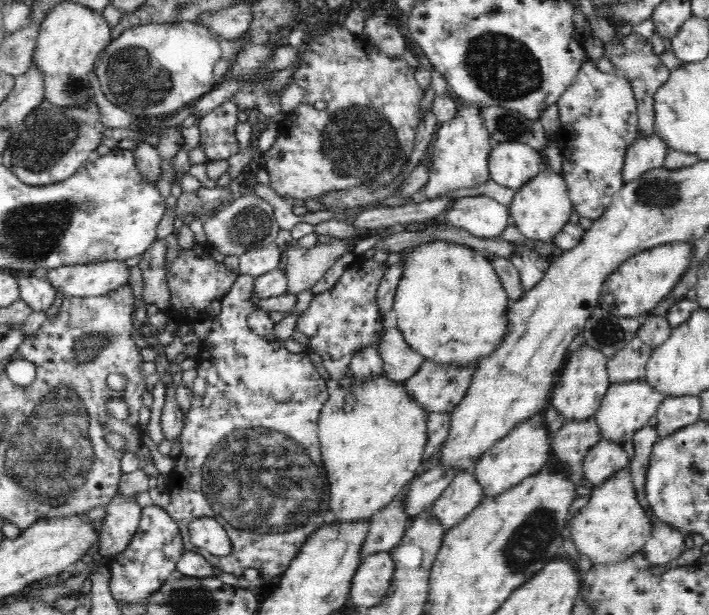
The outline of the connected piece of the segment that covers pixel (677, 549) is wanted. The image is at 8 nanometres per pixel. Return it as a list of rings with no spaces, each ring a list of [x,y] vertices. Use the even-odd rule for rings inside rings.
[[[655,515],[651,522],[651,536],[643,548],[646,560],[659,570],[669,569],[686,549],[685,536],[677,528],[672,528],[658,520]]]

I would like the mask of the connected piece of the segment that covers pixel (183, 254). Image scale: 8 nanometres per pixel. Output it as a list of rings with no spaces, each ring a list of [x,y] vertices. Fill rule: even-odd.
[[[178,250],[178,257],[173,262],[164,262],[166,267],[166,283],[170,287],[170,308],[167,314],[178,325],[194,324],[207,316],[206,308],[214,302],[221,301],[232,288],[234,281],[240,276],[239,270],[230,272],[226,265],[207,256],[195,256],[193,250]]]

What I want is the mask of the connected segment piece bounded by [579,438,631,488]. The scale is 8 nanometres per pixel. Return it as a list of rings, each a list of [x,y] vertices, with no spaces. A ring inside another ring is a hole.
[[[601,438],[596,446],[588,450],[579,469],[583,471],[583,480],[593,488],[606,482],[616,472],[624,470],[630,463],[622,442],[610,442]]]

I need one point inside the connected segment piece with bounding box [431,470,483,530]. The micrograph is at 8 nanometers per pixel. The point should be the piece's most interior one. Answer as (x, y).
(463, 494)

